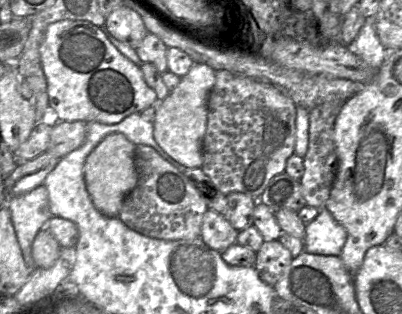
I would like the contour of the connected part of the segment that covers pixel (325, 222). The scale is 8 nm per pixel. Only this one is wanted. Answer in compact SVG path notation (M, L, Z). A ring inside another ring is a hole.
M324 209L306 225L304 251L311 254L339 256L346 242L346 230Z

